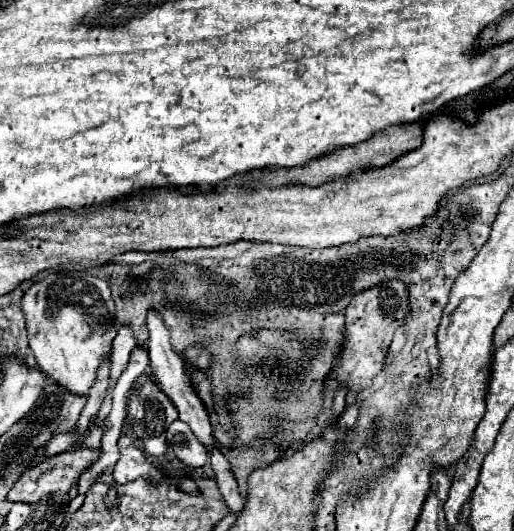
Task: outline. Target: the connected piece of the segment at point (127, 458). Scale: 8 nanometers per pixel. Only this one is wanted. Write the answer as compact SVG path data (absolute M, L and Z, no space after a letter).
M121 435L119 449L121 449L121 457L115 463L115 471L113 471L115 483L123 485L135 479L147 479L151 483L159 483L159 479L163 479L163 471L151 465L145 459L145 455L133 445L133 437Z

